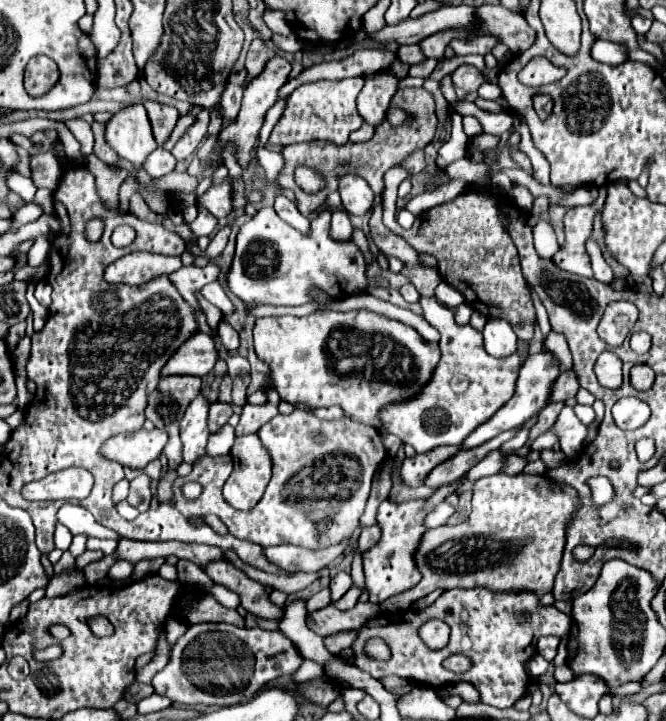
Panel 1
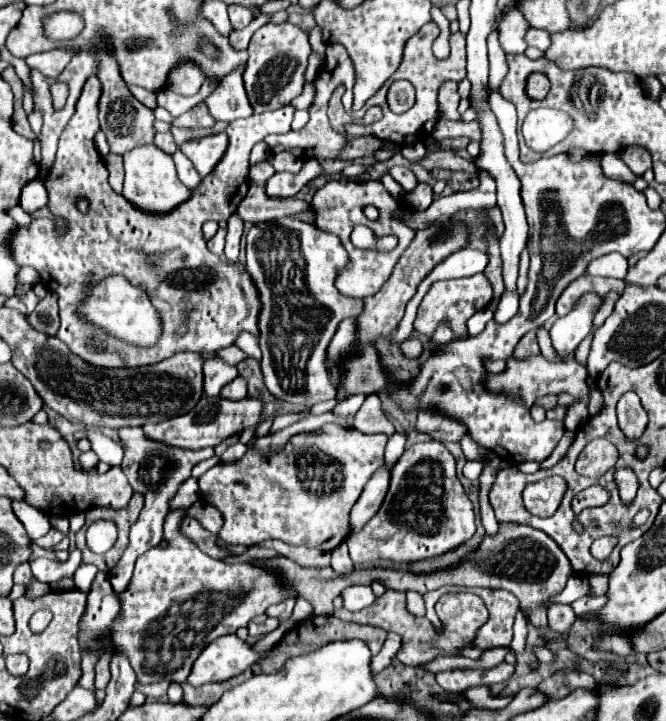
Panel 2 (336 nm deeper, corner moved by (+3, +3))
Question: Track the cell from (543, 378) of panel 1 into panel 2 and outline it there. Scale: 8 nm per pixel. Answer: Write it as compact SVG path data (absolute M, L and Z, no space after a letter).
M586 293L568 315L554 321L550 337L560 359L574 353L584 337L594 329L594 315L600 309L600 301L602 299L596 297L596 293Z

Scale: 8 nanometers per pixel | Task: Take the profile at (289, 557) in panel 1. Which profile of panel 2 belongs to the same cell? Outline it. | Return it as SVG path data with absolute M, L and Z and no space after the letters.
M384 465L380 467L372 477L370 481L366 483L358 503L354 505L352 513L350 513L350 519L352 519L352 531L360 531L368 519L372 519L376 515L376 511L380 509L384 497L386 497L386 491L390 487L390 469L392 465Z

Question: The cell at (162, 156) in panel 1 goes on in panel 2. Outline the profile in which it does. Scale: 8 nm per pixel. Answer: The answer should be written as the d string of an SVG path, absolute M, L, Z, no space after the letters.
M176 151L172 157L174 157L174 163L176 163L178 177L180 177L180 181L182 181L186 187L194 189L198 183L202 183L202 177L198 175L198 171L194 169L194 165L190 163L190 159L188 159L184 153Z

